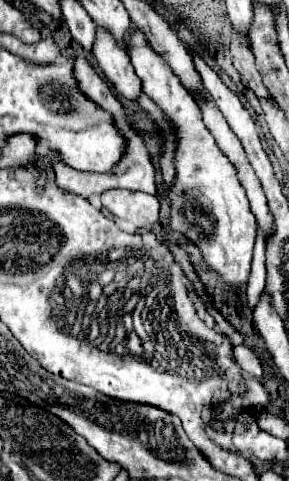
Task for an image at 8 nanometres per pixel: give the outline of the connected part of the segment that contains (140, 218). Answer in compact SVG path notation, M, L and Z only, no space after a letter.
M111 189L111 191L103 193L101 203L115 217L137 223L135 227L139 227L139 229L151 227L159 221L159 199L153 195L147 195L147 193Z

